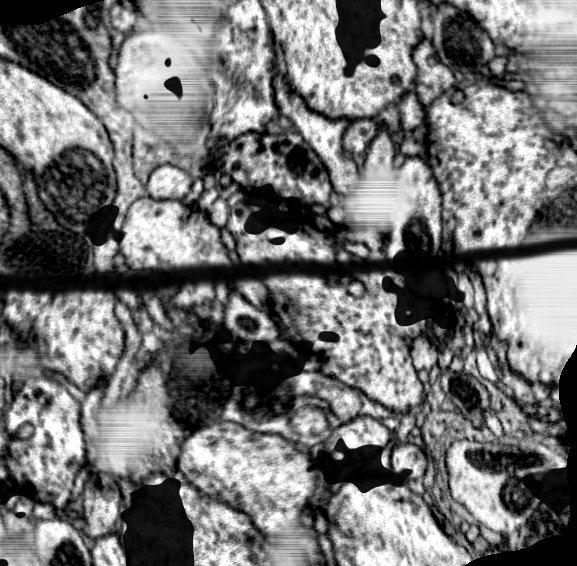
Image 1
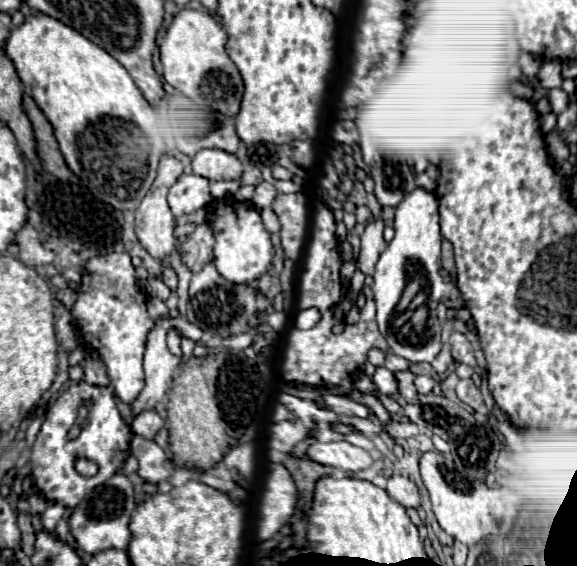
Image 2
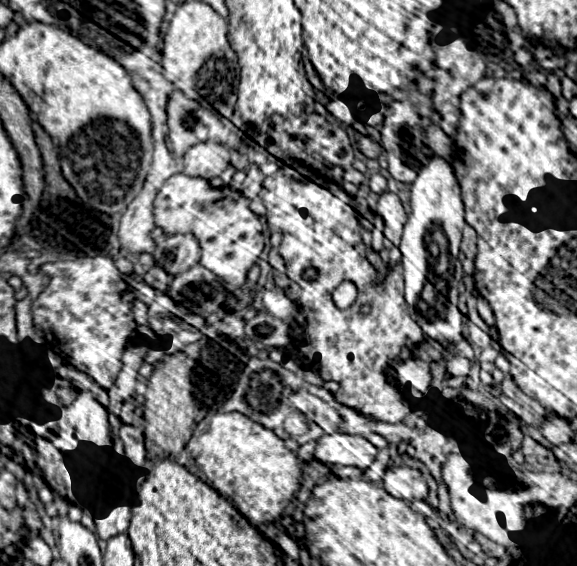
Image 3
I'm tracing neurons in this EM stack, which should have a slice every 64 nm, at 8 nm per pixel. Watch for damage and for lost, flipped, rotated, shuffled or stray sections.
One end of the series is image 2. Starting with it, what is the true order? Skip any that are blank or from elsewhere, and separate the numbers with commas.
2, 3, 1

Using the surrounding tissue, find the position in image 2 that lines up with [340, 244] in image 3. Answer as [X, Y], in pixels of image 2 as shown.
[315, 270]

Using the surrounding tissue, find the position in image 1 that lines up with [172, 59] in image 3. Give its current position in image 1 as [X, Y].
[125, 88]

